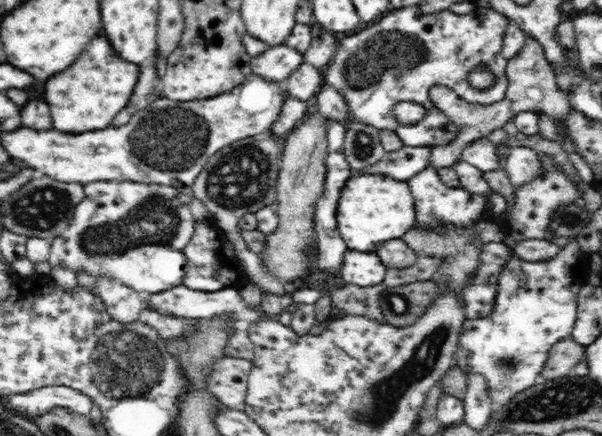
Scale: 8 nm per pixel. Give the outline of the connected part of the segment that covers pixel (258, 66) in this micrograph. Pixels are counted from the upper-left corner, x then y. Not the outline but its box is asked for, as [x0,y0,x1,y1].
[250,44,304,83]

